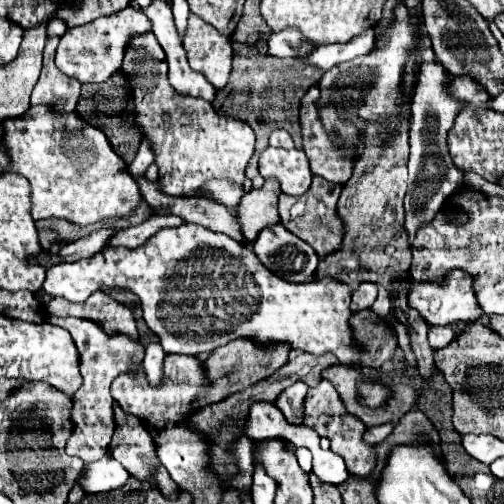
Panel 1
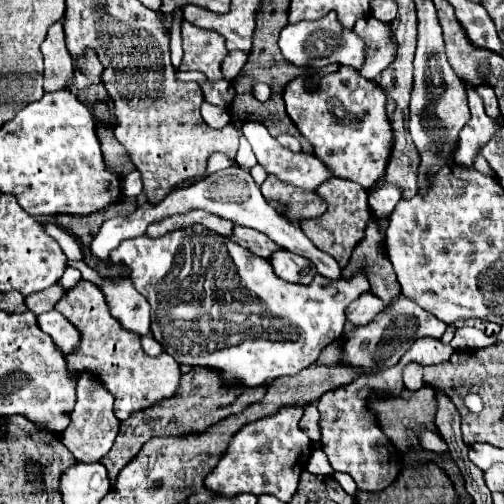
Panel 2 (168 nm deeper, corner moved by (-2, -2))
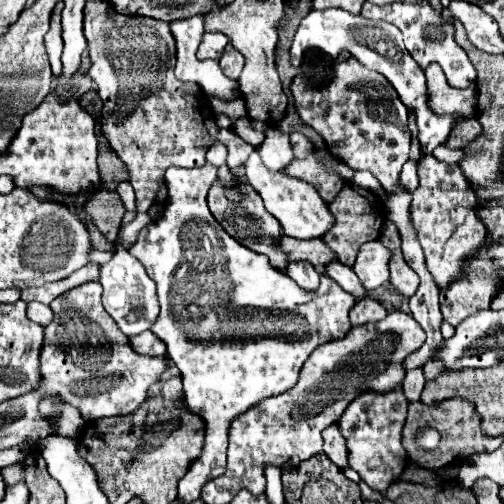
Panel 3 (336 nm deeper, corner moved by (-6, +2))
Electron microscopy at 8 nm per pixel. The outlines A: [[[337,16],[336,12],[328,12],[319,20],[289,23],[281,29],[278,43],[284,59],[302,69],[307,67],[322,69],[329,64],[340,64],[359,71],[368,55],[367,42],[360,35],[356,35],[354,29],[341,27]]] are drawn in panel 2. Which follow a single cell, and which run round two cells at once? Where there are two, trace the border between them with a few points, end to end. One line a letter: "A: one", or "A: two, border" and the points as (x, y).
A: one

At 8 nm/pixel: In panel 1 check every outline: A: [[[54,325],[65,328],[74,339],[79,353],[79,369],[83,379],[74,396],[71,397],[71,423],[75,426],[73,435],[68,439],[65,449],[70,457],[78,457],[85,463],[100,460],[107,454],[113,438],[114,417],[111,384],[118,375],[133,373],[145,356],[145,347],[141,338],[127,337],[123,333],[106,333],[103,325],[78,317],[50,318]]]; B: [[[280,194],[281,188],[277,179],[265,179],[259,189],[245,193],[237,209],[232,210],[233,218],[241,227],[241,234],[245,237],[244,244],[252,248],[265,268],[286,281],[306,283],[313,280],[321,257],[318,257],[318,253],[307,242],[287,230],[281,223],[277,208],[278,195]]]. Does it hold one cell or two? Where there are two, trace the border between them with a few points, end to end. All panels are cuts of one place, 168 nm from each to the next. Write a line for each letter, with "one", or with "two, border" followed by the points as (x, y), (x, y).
A: one
B: two, border (280, 222), (266, 225), (250, 245)

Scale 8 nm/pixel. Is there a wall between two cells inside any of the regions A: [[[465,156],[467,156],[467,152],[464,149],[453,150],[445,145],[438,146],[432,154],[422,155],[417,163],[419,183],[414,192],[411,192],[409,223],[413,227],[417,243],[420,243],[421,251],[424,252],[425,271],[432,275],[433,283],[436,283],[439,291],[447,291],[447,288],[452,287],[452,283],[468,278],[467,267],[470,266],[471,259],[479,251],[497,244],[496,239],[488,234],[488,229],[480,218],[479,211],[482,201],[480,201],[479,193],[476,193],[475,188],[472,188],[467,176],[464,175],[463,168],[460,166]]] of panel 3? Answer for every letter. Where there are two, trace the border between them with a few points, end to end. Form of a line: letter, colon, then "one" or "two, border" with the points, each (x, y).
A: two, border (432, 155), (448, 163), (457, 163), (459, 165)

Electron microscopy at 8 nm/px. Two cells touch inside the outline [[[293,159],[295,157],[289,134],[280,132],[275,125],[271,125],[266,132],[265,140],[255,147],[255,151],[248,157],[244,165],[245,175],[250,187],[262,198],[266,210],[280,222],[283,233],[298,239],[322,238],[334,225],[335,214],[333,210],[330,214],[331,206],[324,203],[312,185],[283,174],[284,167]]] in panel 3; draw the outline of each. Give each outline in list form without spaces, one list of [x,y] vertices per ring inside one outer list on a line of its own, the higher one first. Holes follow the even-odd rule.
[[[275,125],[269,127],[265,140],[255,147],[255,151],[262,159],[266,169],[271,171],[283,171],[284,167],[295,159],[289,134],[280,132]]]
[[[252,151],[244,167],[250,187],[259,194],[263,200],[264,207],[280,222],[283,233],[287,236],[298,239],[322,238],[326,231],[334,225],[333,223],[336,219],[333,210],[330,214],[331,206],[324,203],[324,200],[321,199],[321,196],[312,185],[308,185],[307,182],[302,180],[285,176],[283,171],[266,169],[256,151]]]

